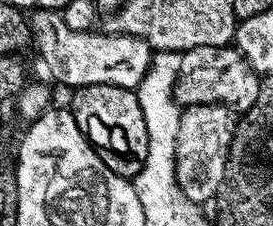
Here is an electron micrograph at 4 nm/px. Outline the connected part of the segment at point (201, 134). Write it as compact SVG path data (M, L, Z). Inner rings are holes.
M187 105L182 109L176 179L189 201L206 203L221 190L235 124L236 117L229 105Z

